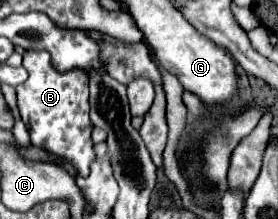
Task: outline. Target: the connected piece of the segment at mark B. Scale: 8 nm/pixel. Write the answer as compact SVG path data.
M28 50L24 54L24 68L28 70L28 80L16 86L18 110L22 122L28 126L28 134L34 146L42 150L52 150L68 158L76 166L78 176L88 176L90 164L96 160L94 142L92 142L92 122L90 122L90 102L88 102L88 76L84 70L56 72L50 64L48 52Z

